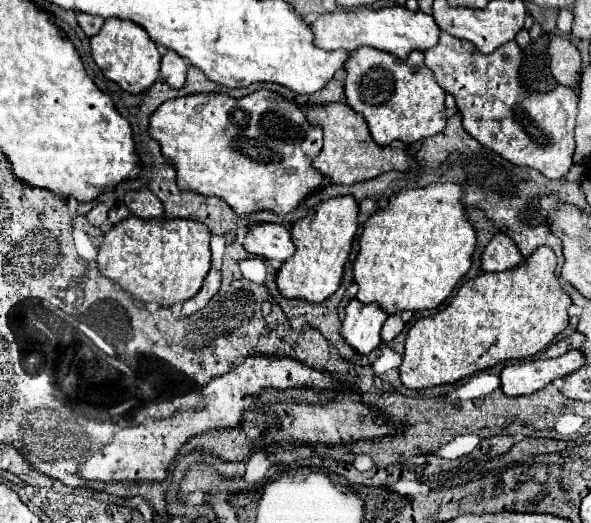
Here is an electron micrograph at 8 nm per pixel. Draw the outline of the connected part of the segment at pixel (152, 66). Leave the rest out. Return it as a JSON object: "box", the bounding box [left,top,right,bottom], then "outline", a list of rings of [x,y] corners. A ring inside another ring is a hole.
{"box":[90,19,160,95],"outline":[[[120,19],[104,21],[100,33],[90,39],[90,49],[92,49],[92,59],[102,69],[102,73],[132,95],[146,91],[160,77],[158,47],[156,43],[152,43],[150,35],[142,27],[136,27],[136,23],[128,23]]]}

